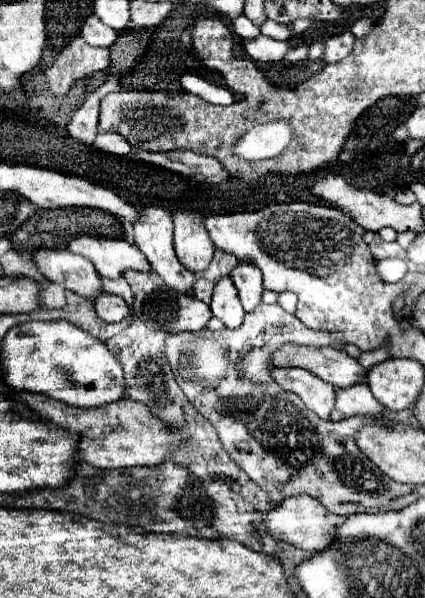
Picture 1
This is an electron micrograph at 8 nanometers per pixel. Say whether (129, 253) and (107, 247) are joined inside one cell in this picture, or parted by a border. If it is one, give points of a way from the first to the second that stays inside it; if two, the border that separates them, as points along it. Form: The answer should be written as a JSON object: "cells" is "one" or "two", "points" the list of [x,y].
{"cells":"one","points":[[118,251]]}

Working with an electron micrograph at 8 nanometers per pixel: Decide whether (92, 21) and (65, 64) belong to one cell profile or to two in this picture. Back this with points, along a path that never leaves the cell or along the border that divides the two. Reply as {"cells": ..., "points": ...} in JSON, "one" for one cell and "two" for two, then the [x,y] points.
{"cells":"two","points":[[80,35],[83,37],[83,40],[85,40],[85,42],[87,42],[87,44],[90,44],[91,46],[109,49]]}

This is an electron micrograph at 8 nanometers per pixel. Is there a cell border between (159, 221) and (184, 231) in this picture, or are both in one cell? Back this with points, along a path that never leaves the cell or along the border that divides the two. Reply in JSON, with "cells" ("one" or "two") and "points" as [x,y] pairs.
{"cells":"two","points":[[172,215],[174,249],[177,258],[187,270],[194,273]]}

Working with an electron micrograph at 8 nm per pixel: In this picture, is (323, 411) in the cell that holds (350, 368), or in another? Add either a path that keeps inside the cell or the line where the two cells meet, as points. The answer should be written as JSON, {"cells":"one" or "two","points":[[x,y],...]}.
{"cells":"two","points":[[274,367],[305,368],[305,370],[309,370],[315,376],[319,376],[321,380],[326,380],[329,384],[333,384],[336,389]]}

